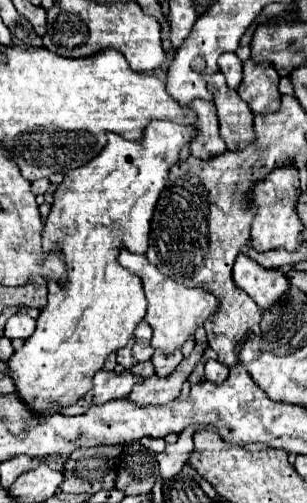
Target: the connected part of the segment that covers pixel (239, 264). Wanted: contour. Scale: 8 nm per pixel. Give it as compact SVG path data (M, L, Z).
M239 253L235 259L233 281L237 287L251 295L263 313L273 309L277 301L285 299L285 293L289 291L289 281L281 271L265 269L243 253Z

